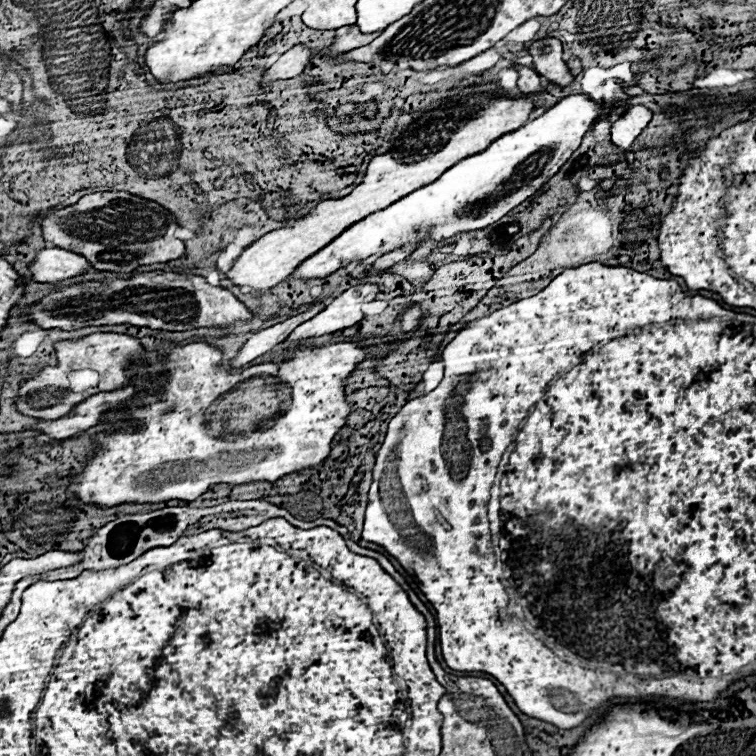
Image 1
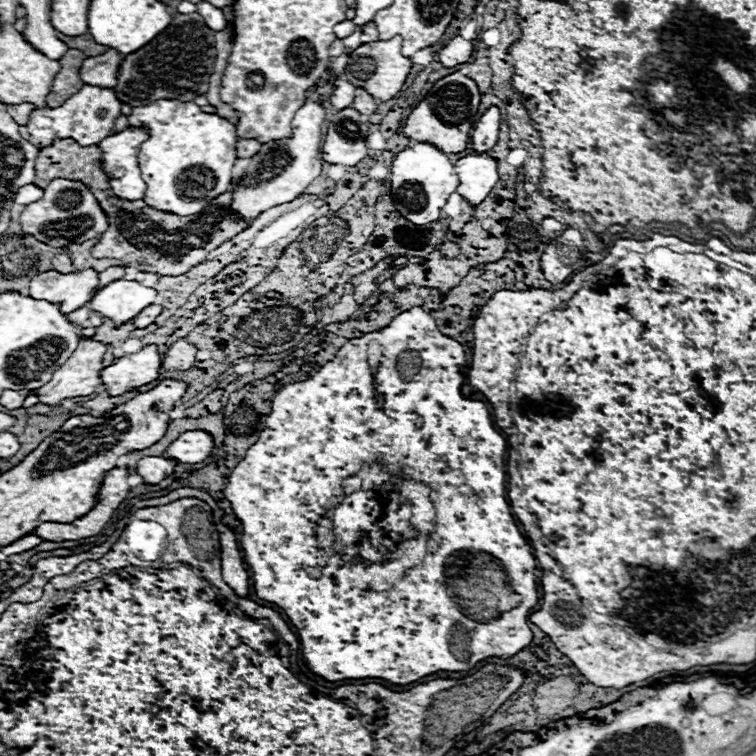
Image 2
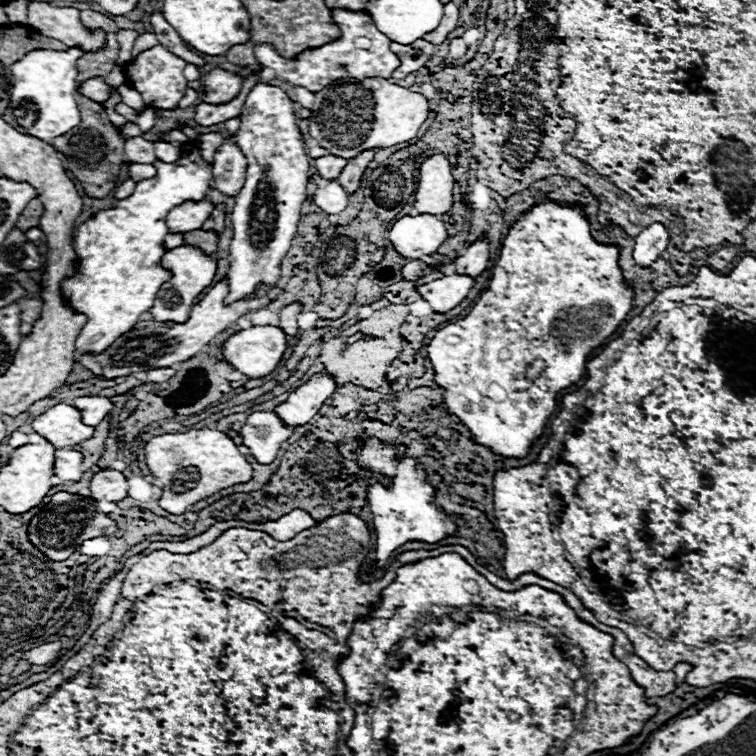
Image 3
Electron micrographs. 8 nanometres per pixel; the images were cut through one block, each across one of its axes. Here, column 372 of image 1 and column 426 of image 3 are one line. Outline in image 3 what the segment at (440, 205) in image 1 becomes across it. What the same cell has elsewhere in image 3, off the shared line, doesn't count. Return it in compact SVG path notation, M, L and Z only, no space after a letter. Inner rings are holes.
M434 214L402 216L390 228L388 240L408 260L420 260L434 254L448 238L444 222Z

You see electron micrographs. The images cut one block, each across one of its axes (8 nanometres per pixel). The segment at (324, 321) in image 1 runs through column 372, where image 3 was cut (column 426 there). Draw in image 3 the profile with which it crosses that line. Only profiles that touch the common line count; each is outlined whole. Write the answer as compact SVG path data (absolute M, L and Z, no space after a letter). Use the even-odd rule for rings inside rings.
M450 274L450 276L442 276L440 280L434 280L430 284L424 284L418 290L420 290L422 298L428 300L432 304L432 308L442 314L442 312L456 308L468 296L474 282L476 282L476 278L472 278L468 274Z

